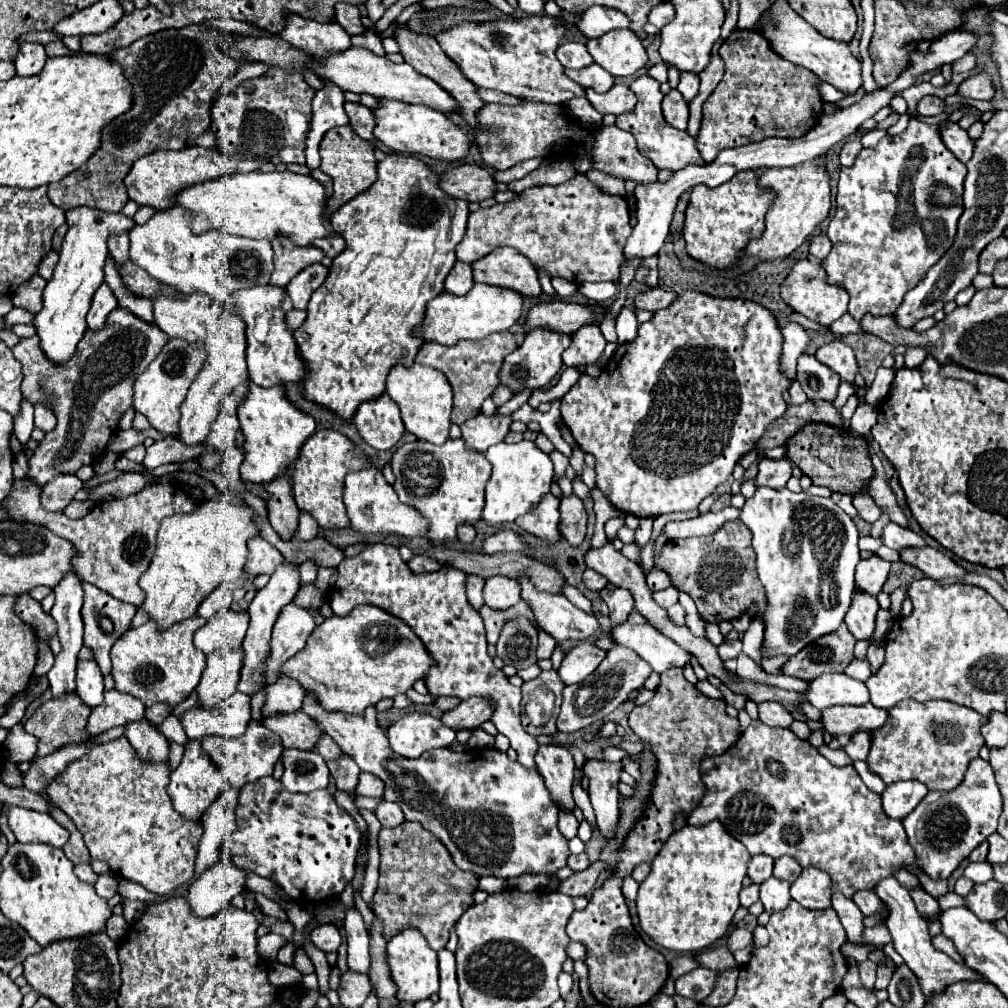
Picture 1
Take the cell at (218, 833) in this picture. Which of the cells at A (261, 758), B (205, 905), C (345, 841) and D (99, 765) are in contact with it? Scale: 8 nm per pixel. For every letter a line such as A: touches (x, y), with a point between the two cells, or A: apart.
A: touches (234, 787)
B: touches (207, 868)
C: touches (234, 811)
D: touches (198, 845)

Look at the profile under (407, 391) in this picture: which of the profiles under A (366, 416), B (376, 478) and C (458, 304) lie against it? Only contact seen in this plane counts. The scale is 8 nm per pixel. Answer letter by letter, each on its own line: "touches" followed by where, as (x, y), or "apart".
A: touches (398, 408)
B: apart
C: apart

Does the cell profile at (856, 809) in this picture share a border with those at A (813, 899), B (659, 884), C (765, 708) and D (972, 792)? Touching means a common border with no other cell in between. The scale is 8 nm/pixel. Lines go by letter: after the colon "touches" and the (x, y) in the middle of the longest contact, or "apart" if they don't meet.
A: touches (823, 871)
B: touches (725, 829)
C: touches (772, 726)
D: touches (909, 841)

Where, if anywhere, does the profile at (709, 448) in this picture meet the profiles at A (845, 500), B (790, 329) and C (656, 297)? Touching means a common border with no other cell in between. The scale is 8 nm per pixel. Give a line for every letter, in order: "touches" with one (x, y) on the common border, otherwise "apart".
A: apart
B: touches (781, 356)
C: touches (668, 305)

